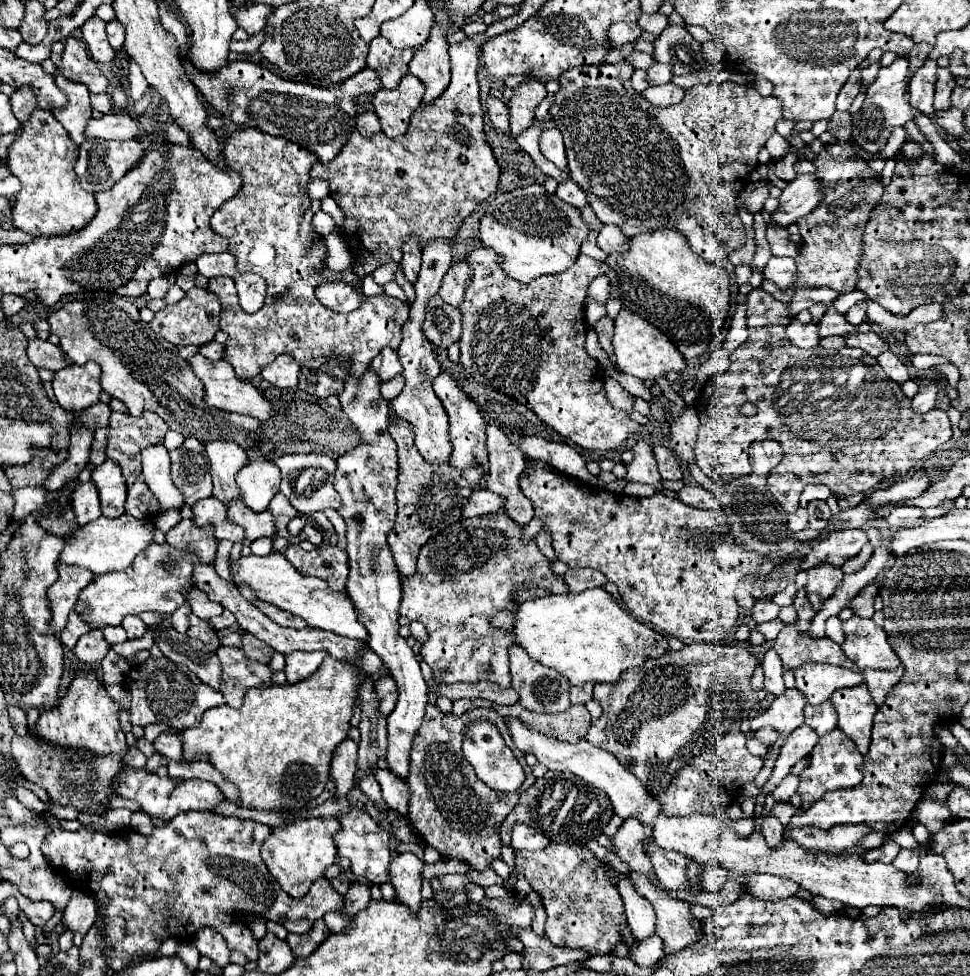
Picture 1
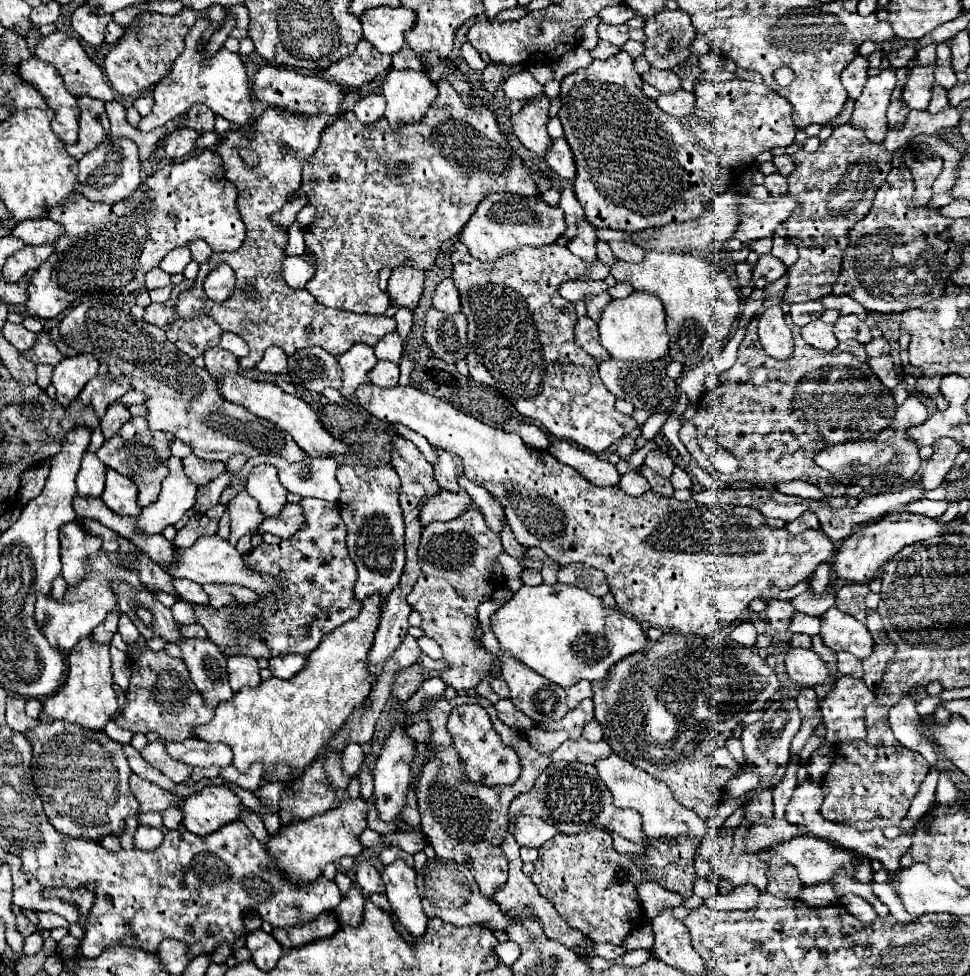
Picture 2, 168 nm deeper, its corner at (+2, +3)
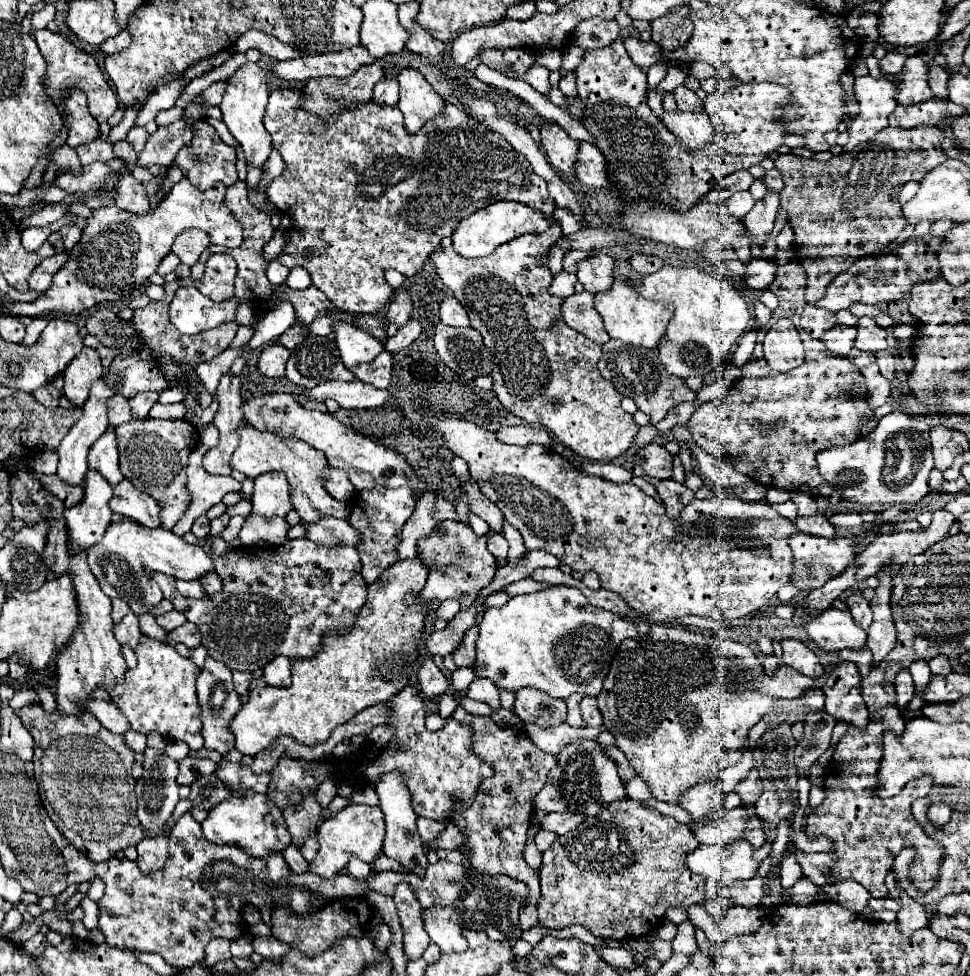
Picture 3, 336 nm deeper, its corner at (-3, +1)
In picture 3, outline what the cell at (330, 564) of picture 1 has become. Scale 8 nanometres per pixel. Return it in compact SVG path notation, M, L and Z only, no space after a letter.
M297 538L287 546L261 550L255 550L255 546L239 546L223 558L215 558L215 572L223 580L221 592L205 594L199 600L183 598L175 588L175 577L167 574L151 576L161 586L163 596L173 604L173 608L199 626L201 644L209 650L209 656L223 662L229 670L263 670L265 664L277 656L311 658L321 650L321 638L329 632L329 628L343 632L355 622L357 612L367 602L367 584L361 576L361 558L353 546L325 548L307 538Z

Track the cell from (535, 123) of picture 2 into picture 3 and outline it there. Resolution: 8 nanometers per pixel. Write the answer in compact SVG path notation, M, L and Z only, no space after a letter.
M557 124L545 126L541 130L541 140L543 140L545 156L551 162L551 166L557 172L575 178L575 162L577 162L577 154L579 154L579 142L571 140L569 134Z

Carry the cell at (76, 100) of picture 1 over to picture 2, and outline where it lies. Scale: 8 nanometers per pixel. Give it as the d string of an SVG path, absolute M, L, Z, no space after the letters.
M78 96L78 108L80 108L80 132L76 144L66 144L66 150L70 156L80 160L84 152L90 152L98 142L106 138L106 132L100 124L100 114L104 110L104 102L90 98L90 96Z

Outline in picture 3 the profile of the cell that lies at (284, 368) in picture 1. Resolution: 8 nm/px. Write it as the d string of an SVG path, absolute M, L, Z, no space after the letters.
M271 342L259 350L257 368L265 376L285 376L287 358L289 358L289 350L279 342Z

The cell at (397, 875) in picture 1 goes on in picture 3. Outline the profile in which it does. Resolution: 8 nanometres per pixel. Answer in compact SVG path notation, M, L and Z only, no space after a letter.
M407 882L397 884L393 900L403 926L403 950L409 960L419 960L423 950L431 942L431 938L425 934L425 928L423 928L421 904Z

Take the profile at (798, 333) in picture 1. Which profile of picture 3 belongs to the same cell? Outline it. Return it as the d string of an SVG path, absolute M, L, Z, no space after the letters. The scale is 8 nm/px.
M835 326L823 334L825 346L839 356L847 356L855 344L855 328L849 326Z

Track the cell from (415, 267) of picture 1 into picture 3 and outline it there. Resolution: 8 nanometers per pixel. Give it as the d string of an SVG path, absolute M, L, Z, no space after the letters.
M399 290L397 292L397 300L393 304L389 304L385 322L391 322L397 328L401 328L409 318L411 318L411 298L409 298L407 292Z

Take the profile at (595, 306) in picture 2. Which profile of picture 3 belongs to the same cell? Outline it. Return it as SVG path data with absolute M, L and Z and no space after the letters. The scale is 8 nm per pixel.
M597 252L591 258L585 258L577 264L577 278L591 294L599 290L605 292L607 286L613 284L613 258L605 252Z

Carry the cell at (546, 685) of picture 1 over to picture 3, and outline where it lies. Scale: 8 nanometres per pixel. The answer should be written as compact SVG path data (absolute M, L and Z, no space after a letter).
M523 688L515 694L513 712L525 724L537 724L541 728L551 728L565 722L567 704L565 700L555 700L535 688Z

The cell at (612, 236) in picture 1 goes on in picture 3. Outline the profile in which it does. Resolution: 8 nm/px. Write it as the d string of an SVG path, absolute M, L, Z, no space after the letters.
M637 254L629 262L631 262L633 270L637 270L639 274L653 274L653 272L661 270L661 264L663 264L657 256L645 256L645 254Z

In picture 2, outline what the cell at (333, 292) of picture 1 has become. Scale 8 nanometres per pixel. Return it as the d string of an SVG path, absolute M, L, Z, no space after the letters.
M446 78L438 80L436 86L438 96L434 104L414 126L404 124L394 130L382 118L362 128L354 114L346 112L322 132L318 150L302 170L302 186L298 190L298 194L306 194L308 202L316 206L316 218L306 228L304 240L306 252L314 254L318 264L306 290L320 304L356 314L384 314L390 306L390 298L378 288L380 268L396 268L406 258L412 258L418 268L428 270L440 246L462 230L482 198L492 192L514 192L520 196L540 194L530 172L502 136L492 112L466 104Z

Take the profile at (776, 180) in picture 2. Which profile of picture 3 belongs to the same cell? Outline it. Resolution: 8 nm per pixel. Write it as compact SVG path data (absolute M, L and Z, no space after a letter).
M767 194L743 218L747 232L753 236L751 238L751 244L753 246L759 246L759 248L765 246L765 236L773 230L777 210L779 210L779 194Z

